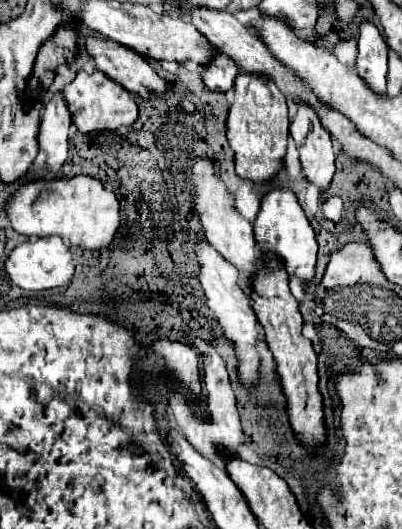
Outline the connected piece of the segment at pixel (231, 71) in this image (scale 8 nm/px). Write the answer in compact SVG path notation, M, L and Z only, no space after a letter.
M215 57L215 63L211 63L205 73L203 73L203 81L209 89L215 89L215 91L221 91L221 93L227 93L233 89L235 85L235 77L239 75L239 67L235 65L235 61L231 61L229 57Z

